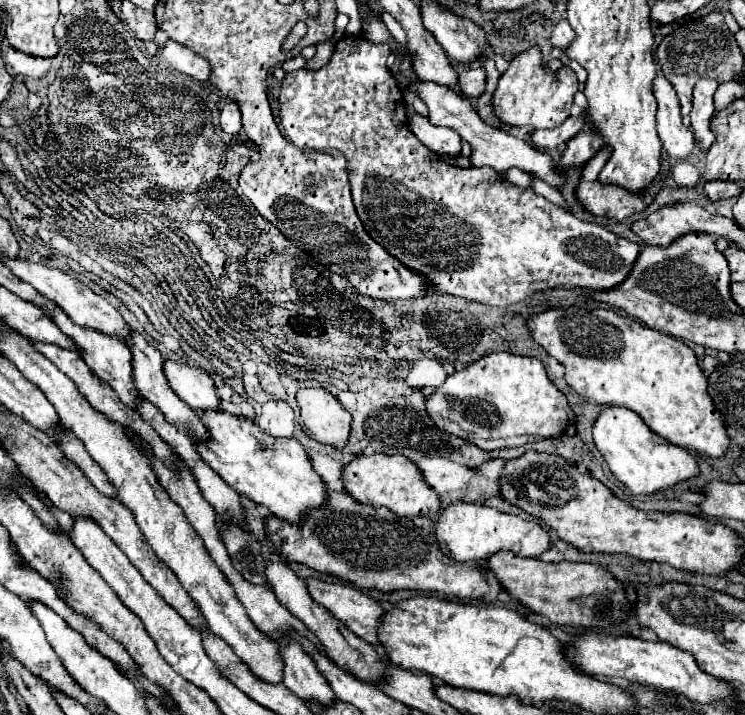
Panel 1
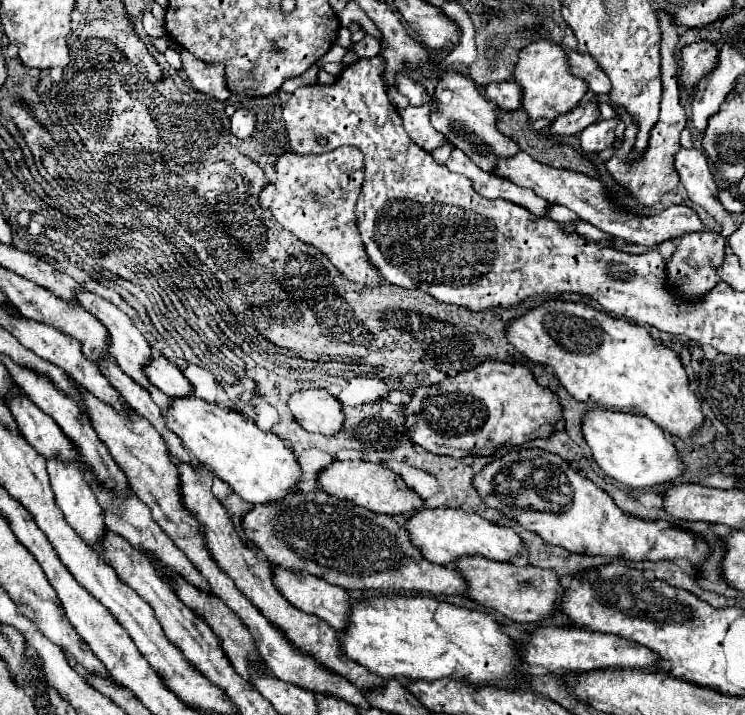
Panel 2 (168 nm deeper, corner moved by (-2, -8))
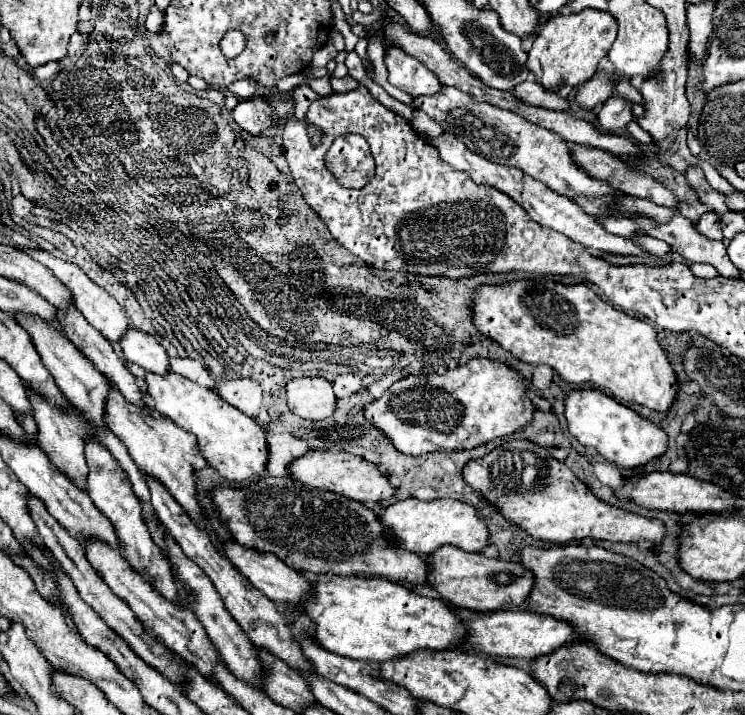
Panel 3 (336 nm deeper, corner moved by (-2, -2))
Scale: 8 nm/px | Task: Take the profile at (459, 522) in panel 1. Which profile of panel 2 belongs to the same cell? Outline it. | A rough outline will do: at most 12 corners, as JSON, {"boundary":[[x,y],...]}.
{"boundary":[[420,509],[406,529],[428,561],[510,561],[514,529],[462,509]]}

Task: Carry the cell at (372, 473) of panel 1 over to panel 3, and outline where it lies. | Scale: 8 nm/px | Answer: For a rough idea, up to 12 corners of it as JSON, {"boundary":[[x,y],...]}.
{"boundary":[[312,451],[292,479],[362,503],[394,497],[376,465],[346,451]]}

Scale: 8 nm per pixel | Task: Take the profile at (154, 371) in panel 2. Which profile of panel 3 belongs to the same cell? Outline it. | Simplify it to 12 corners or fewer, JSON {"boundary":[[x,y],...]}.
{"boundary":[[146,331],[120,337],[126,361],[150,373],[168,373],[164,347]]}

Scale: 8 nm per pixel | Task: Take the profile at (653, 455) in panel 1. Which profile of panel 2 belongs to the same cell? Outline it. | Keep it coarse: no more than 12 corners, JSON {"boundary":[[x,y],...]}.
{"boundary":[[594,409],[582,433],[608,477],[630,489],[686,471],[642,415]]}

